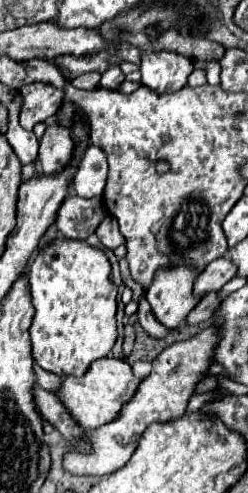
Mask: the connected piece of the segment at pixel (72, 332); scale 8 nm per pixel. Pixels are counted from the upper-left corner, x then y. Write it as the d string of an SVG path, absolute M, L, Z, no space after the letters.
M53 238L41 246L27 268L35 318L31 324L33 358L59 376L83 376L93 360L107 356L117 338L117 286L109 278L111 264L101 248L85 240Z

